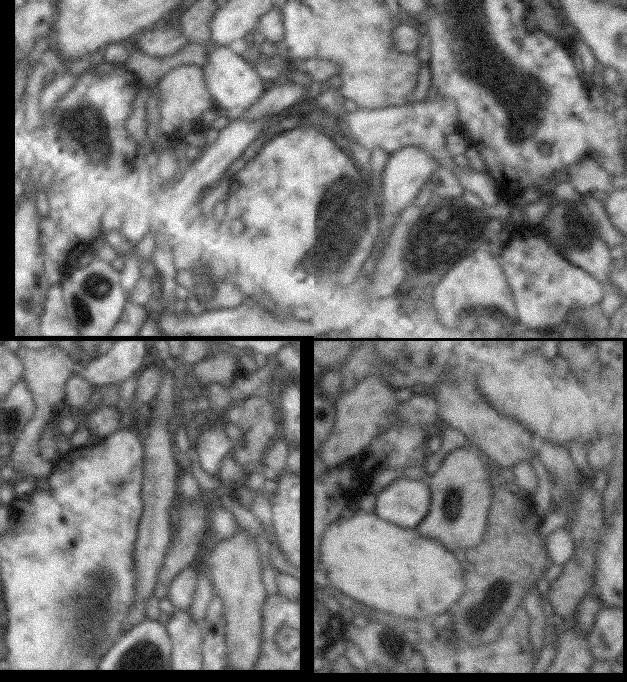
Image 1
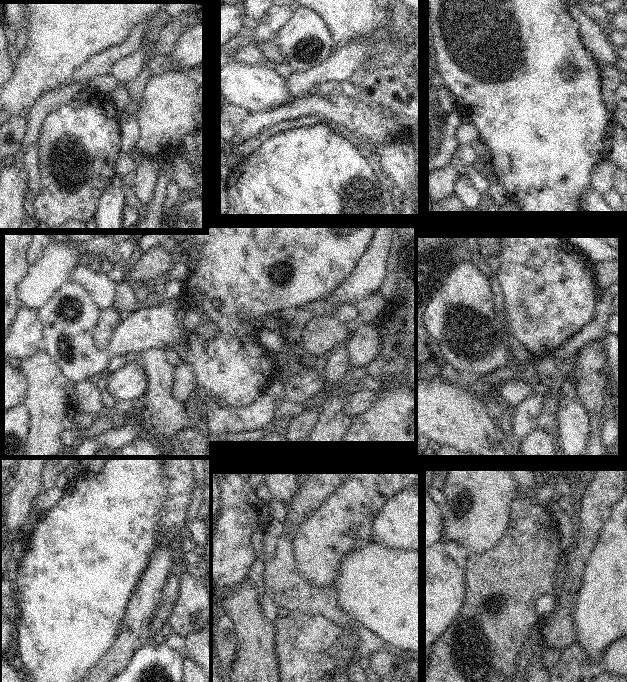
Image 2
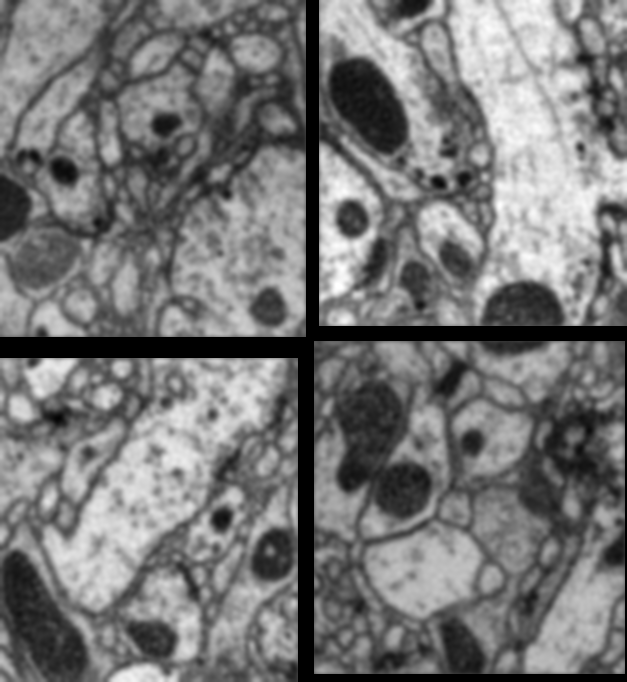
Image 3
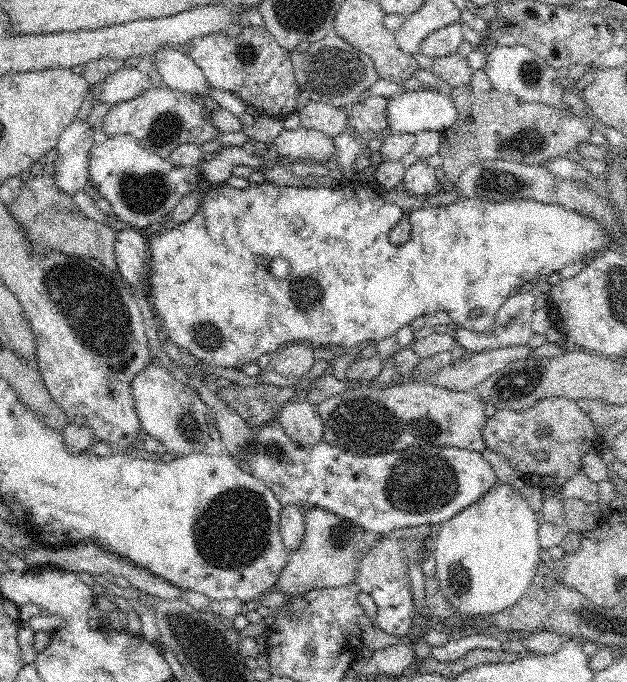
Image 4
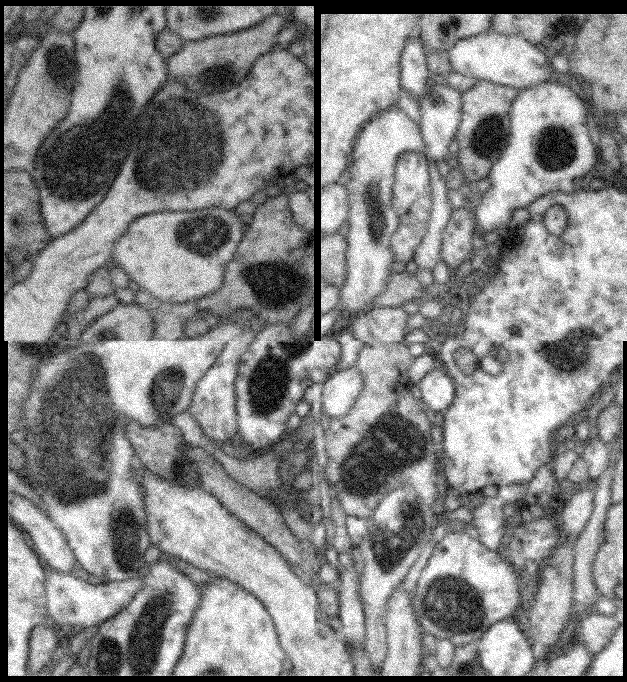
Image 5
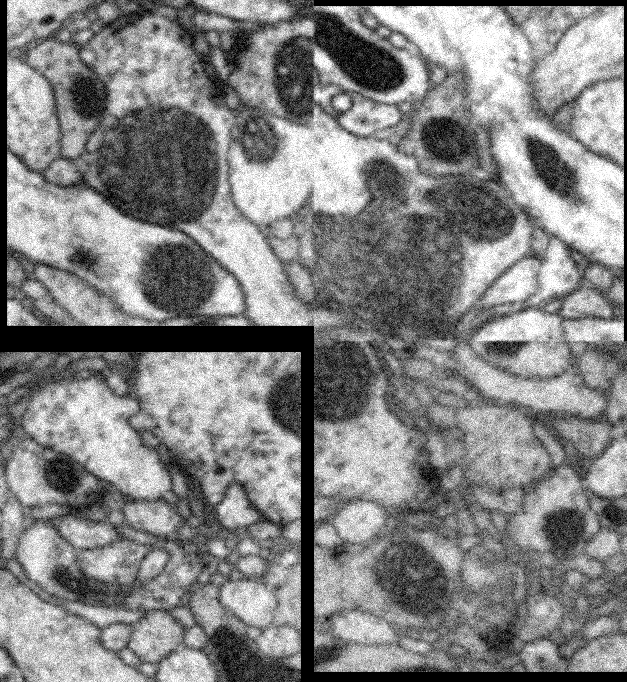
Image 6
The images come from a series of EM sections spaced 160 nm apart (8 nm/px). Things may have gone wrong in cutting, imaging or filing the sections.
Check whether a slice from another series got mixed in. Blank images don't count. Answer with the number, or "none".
none

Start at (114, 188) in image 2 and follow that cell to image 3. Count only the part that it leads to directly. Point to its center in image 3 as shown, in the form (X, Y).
(110, 145)

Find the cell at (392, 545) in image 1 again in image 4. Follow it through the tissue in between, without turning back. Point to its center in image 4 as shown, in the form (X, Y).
(486, 556)

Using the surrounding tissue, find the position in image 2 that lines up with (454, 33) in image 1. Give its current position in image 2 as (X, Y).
(472, 23)

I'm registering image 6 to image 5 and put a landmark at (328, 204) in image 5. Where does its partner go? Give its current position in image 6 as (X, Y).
(117, 639)

